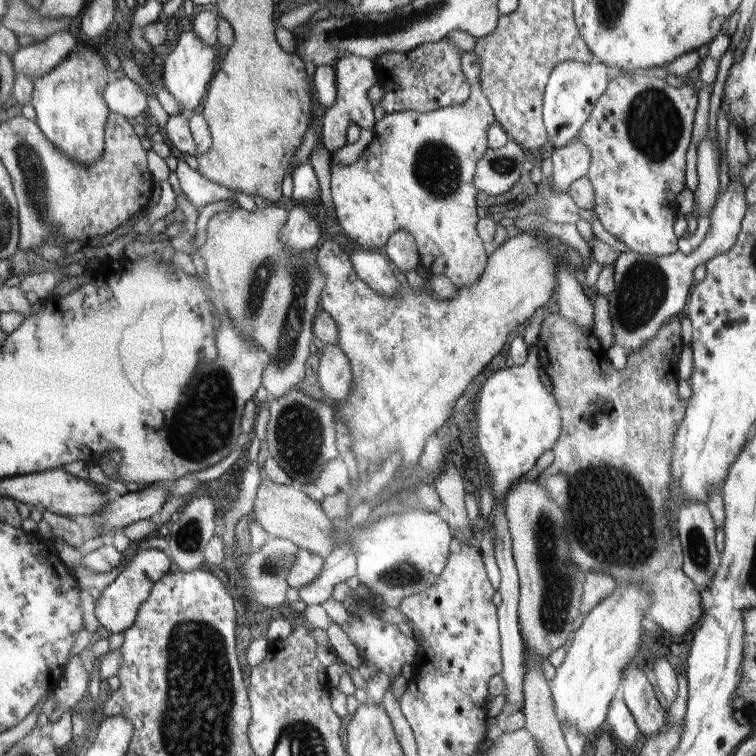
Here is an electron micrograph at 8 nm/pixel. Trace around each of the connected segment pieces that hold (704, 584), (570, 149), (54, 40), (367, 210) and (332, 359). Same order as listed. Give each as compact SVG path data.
M684 500L676 510L676 529L683 553L683 570L701 592L712 584L716 568L720 566L720 556L715 546L717 528L706 505L696 500Z
M576 139L563 148L554 150L552 157L552 186L558 192L568 192L570 184L586 177L590 167L590 152Z
M62 31L32 46L19 47L12 54L15 74L26 74L30 80L37 80L51 72L60 62L76 50L78 44L69 31Z
M474 53L460 56L471 96L462 105L420 113L400 111L375 122L374 139L351 166L331 162L331 198L338 226L355 245L385 248L390 234L406 230L416 240L420 265L429 276L444 274L457 289L478 282L487 254L476 232L474 174L489 145L487 131L497 123L480 88Z
M324 344L320 352L318 386L330 399L344 401L350 396L352 374L346 354L336 344Z

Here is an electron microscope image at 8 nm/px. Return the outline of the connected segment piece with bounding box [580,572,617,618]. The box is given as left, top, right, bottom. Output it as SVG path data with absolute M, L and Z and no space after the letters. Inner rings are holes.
M590 572L585 574L585 582L580 600L580 615L585 618L592 612L593 607L605 600L617 588L612 576L604 572Z

